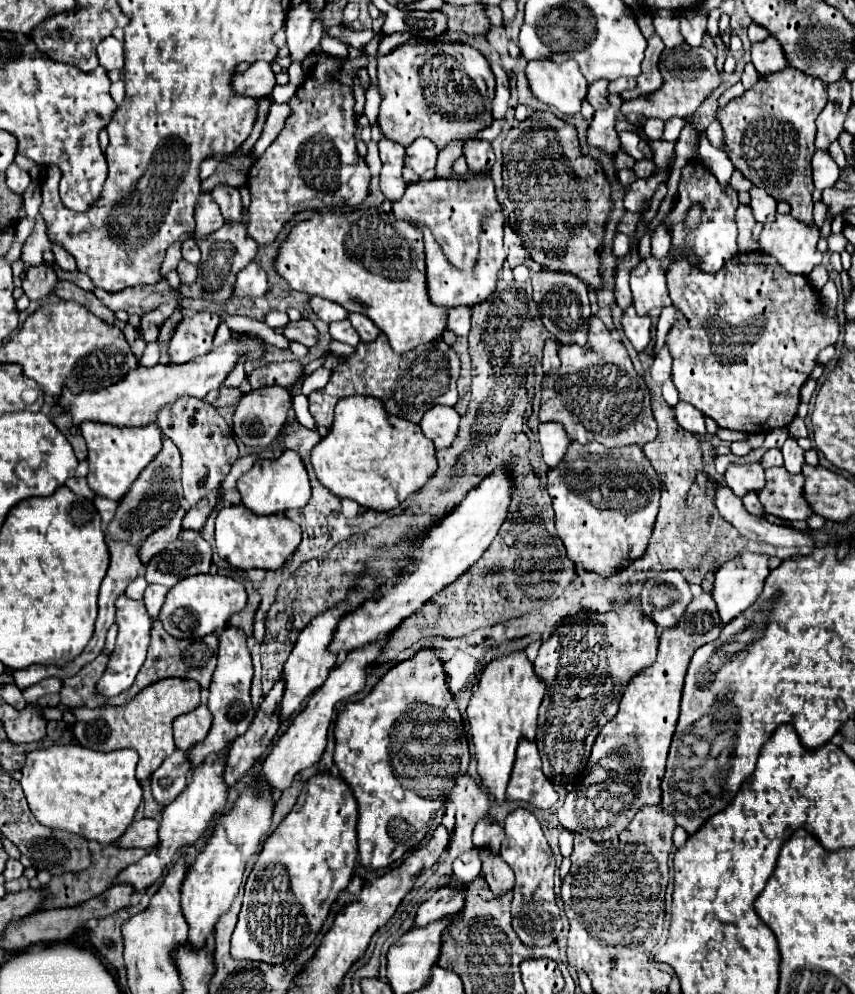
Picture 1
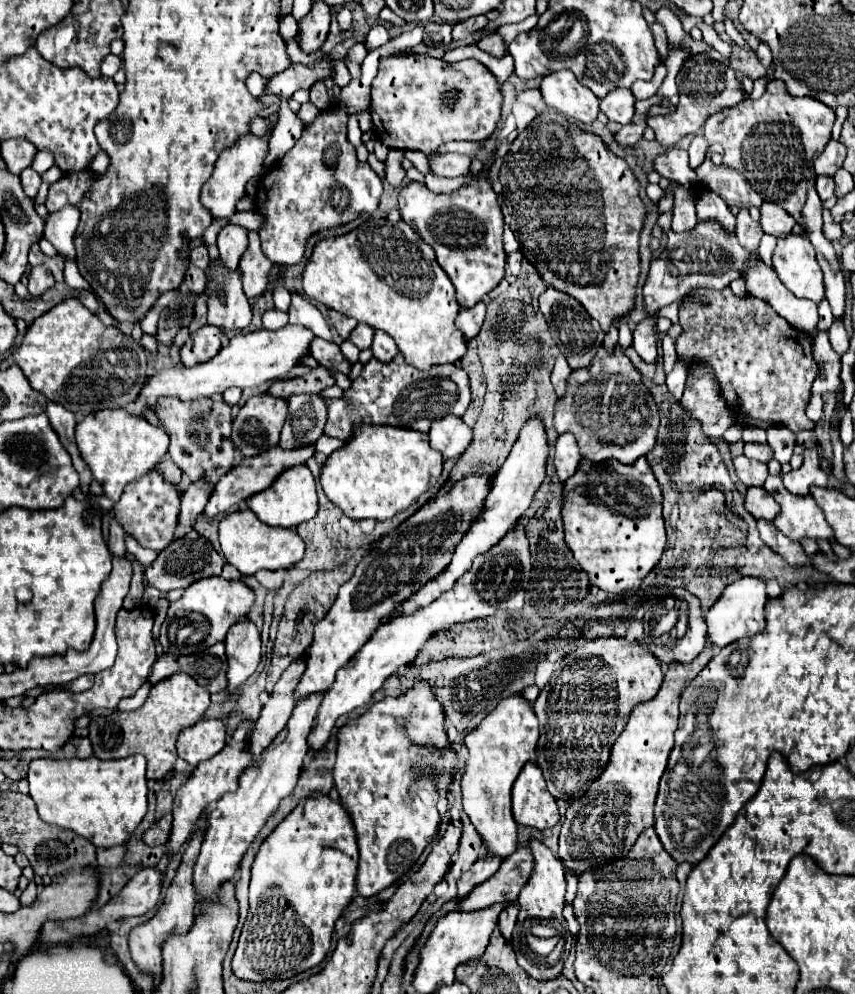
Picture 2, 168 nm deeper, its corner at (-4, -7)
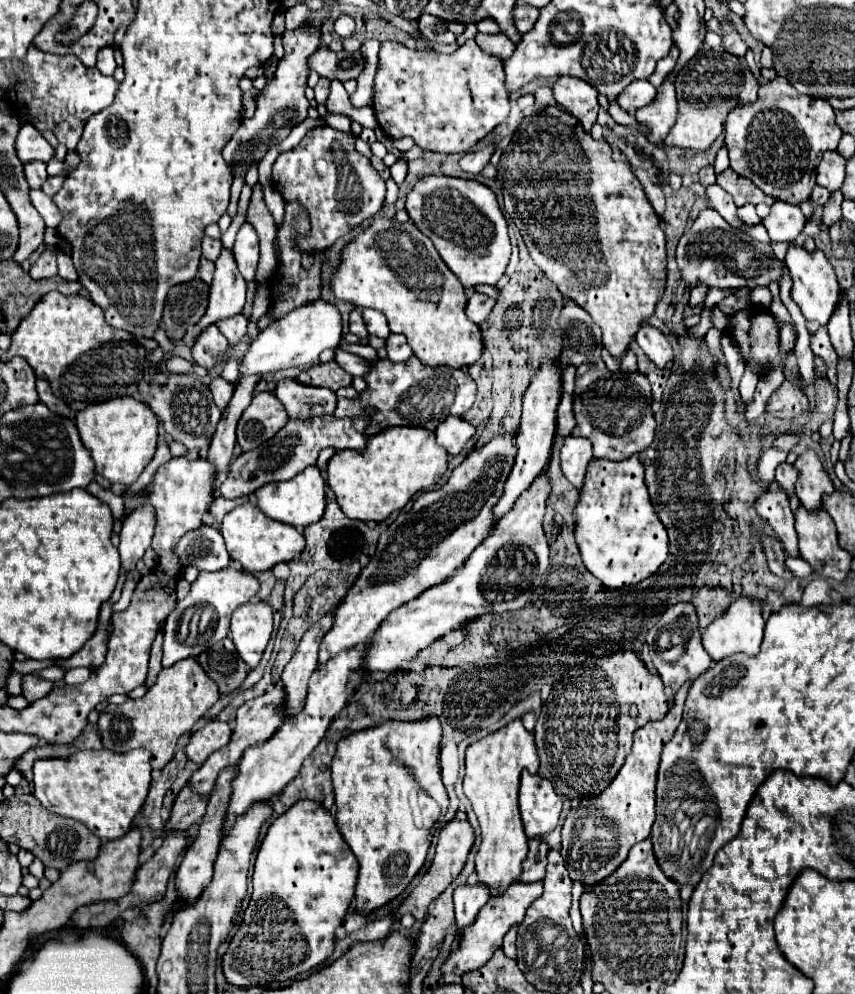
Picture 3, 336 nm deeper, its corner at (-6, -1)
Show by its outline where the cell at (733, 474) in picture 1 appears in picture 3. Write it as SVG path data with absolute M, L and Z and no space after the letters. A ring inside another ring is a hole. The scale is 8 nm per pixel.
M767 489L757 501L755 501L755 511L759 517L777 533L781 539L787 555L797 557L797 535L795 535L795 525L793 525L793 513L789 507L789 499L783 489Z

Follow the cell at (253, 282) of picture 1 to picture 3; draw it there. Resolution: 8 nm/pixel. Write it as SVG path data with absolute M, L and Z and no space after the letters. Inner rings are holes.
M245 221L241 225L237 239L235 239L235 245L233 245L233 253L235 253L235 261L237 261L237 267L243 275L243 279L247 283L255 281L257 261L259 261L259 237L257 237L251 223Z

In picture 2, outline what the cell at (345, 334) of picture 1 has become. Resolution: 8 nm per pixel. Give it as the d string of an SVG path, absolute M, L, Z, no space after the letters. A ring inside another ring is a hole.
M359 323L359 325L353 329L353 333L351 333L349 339L351 339L359 349L369 349L369 347L371 347L371 341L373 341L373 333L375 333L373 327Z

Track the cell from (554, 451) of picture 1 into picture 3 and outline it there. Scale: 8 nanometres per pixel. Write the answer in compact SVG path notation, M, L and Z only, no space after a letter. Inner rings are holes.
M573 435L565 439L561 447L561 471L577 489L583 485L583 475L591 459L591 443L587 439Z

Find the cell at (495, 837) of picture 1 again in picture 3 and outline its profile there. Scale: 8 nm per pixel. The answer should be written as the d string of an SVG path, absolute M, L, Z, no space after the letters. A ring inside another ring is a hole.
M463 883L455 889L453 893L455 899L455 921L457 927L463 929L467 927L467 923L473 923L475 915L479 913L479 909L487 903L489 899L489 889L481 883Z

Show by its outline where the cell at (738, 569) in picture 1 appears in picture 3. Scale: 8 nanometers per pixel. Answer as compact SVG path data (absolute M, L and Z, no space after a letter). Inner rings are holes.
M741 597L737 601L733 601L723 615L719 615L713 623L709 623L703 633L701 633L701 639L703 639L703 647L705 651L711 655L713 661L719 661L727 655L733 655L733 653L747 653L747 655L757 655L759 653L759 645L763 641L763 625L765 625L765 619L763 619L763 605L759 599L751 599L751 597Z

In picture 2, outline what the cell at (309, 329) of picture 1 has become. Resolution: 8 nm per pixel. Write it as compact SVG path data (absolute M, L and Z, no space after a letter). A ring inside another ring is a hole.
M313 339L311 343L311 355L327 369L335 369L335 371L341 371L343 375L349 375L351 373L351 363L341 355L339 347L335 343L329 343L329 341L323 341L323 339Z

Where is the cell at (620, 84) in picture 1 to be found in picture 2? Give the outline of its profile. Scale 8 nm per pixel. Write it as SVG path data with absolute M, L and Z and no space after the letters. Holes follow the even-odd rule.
M661 63L661 65L657 65L655 75L653 75L653 79L651 79L651 81L635 81L635 83L633 83L633 87L631 87L633 95L635 95L637 99L649 99L651 95L655 95L655 93L657 93L657 89L661 87L663 79L665 79L665 73L667 73L665 65L663 65L663 63Z

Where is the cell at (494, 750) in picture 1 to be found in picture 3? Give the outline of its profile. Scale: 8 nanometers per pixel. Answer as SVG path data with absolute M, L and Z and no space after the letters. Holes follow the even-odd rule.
M513 719L499 731L471 743L465 751L465 779L463 791L471 801L471 807L477 815L481 827L481 847L475 859L475 871L479 883L491 889L491 895L503 893L513 881L517 881L521 863L527 855L527 835L523 831L519 807L517 807L517 791L519 777L523 769L537 773L539 757L535 747L535 737L525 729L521 719Z

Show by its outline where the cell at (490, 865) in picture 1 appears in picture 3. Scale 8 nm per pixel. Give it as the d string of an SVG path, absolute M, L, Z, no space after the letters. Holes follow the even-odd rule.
M513 925L513 927L507 931L505 939L503 939L503 951L505 951L505 955L511 957L511 959L515 959L515 937L517 937L517 927Z

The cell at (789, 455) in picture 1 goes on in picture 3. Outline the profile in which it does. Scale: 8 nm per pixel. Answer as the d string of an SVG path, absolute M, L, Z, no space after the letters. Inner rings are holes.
M809 447L797 459L795 469L799 471L799 477L795 483L795 493L801 501L801 505L807 509L819 509L821 497L833 493L835 487L833 487L833 481L823 467L823 461L821 461L817 449Z

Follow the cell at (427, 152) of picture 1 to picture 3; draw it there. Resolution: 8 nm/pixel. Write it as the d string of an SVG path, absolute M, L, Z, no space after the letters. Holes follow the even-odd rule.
M485 147L485 149L479 149L479 151L465 153L465 155L461 157L459 165L461 165L461 169L463 169L463 171L477 175L477 173L479 173L487 163L489 163L489 159L491 159L493 151L495 151L495 147Z

